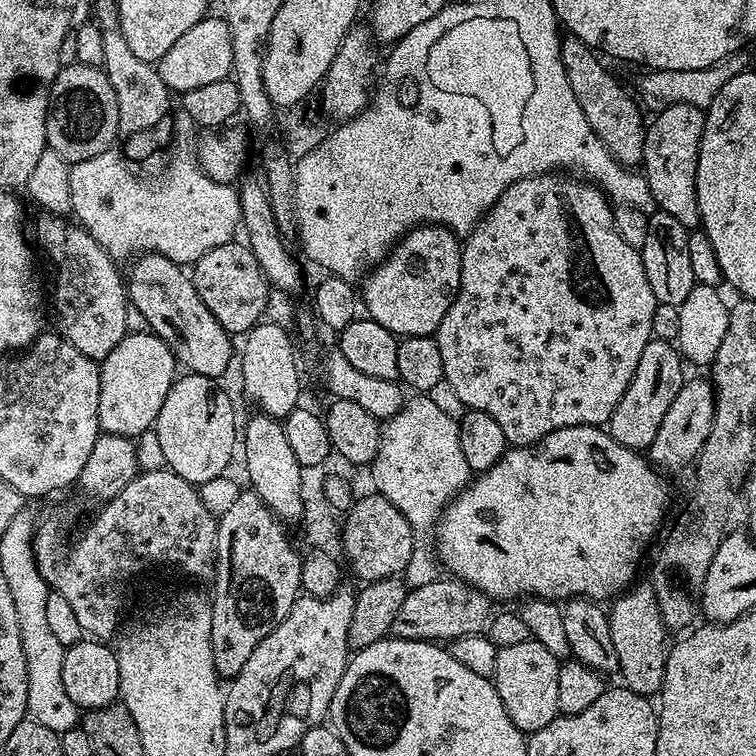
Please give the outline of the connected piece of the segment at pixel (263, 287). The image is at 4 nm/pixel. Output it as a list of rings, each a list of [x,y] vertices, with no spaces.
[[[233,242],[214,246],[214,250],[206,250],[206,254],[202,254],[202,258],[191,265],[190,275],[194,290],[198,290],[198,298],[206,302],[206,310],[218,318],[229,334],[246,334],[265,319],[270,285],[262,274],[262,268],[258,266],[258,258],[254,258],[247,243]]]

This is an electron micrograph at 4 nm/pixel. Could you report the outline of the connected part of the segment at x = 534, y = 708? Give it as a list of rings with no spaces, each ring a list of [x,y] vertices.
[[[530,639],[526,642],[518,642],[514,646],[506,646],[505,648],[497,648],[498,662],[494,665],[494,674],[492,680],[498,690],[498,698],[502,698],[502,706],[506,706],[506,714],[510,714],[510,722],[514,722],[514,726],[518,726],[518,730],[525,734],[531,734],[542,730],[542,726],[550,726],[550,722],[554,722],[556,716],[561,715],[560,707],[558,706],[558,674],[560,673],[561,661],[554,658],[554,654],[550,654],[550,650],[546,650],[546,646],[542,646],[542,642]]]

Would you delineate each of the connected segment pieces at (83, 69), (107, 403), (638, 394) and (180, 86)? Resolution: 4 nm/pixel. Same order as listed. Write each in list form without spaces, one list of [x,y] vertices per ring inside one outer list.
[[[70,64],[61,67],[60,73],[54,78],[52,87],[48,90],[48,113],[46,114],[46,138],[48,147],[58,150],[69,165],[82,162],[86,158],[94,158],[94,154],[102,154],[113,147],[118,140],[118,102],[114,98],[114,86],[110,86],[108,76],[103,68],[86,66],[85,64]]]
[[[132,330],[124,335],[120,342],[99,361],[100,393],[98,394],[98,422],[101,432],[138,438],[149,431],[158,418],[158,410],[162,410],[162,402],[166,402],[166,394],[170,386],[178,378],[176,356],[151,330]]]
[[[655,338],[648,341],[646,350],[642,350],[642,358],[638,358],[638,370],[634,370],[634,378],[630,378],[630,386],[626,386],[622,402],[618,402],[606,425],[617,442],[637,450],[647,450],[651,446],[654,434],[658,434],[658,426],[662,426],[666,410],[670,410],[670,402],[674,402],[685,382],[684,368],[685,361],[675,343]]]
[[[209,14],[198,21],[166,54],[158,61],[158,71],[162,82],[168,87],[169,93],[183,94],[196,90],[200,86],[209,85],[210,82],[229,79],[233,75],[232,59],[234,46],[230,38],[230,30],[223,18],[216,14]]]

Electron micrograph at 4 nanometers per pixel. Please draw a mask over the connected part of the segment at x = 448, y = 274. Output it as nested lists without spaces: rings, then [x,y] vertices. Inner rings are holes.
[[[421,224],[419,228],[408,231],[394,245],[392,251],[367,273],[363,281],[362,308],[363,311],[364,308],[368,311],[365,312],[367,319],[378,322],[378,326],[386,326],[386,330],[393,332],[398,338],[435,334],[442,318],[446,318],[446,310],[450,310],[460,289],[461,247],[461,237],[441,224]]]

